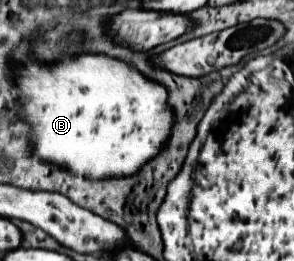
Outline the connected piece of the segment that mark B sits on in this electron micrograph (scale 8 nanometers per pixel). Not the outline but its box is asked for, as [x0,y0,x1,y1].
[18,54,172,178]

